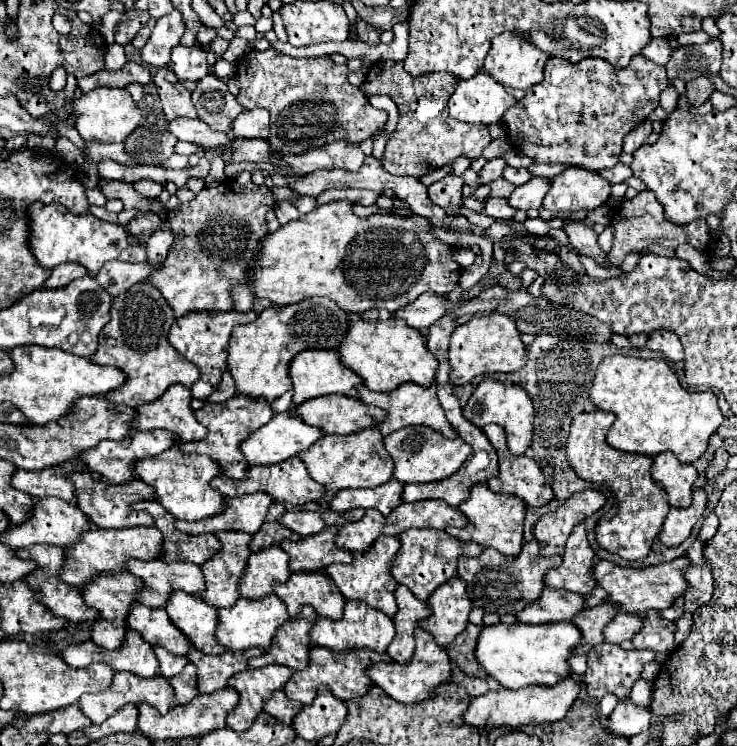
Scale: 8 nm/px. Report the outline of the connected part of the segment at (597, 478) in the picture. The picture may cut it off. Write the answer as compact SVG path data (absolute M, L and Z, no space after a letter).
M601 410L579 414L571 422L571 432L567 440L567 462L577 472L579 478L607 484L615 492L619 512L615 512L613 516L603 516L597 522L595 538L603 550L619 554L623 560L633 562L633 560L643 560L649 554L653 540L661 532L663 520L669 512L669 504L665 500L663 490L651 480L649 470L653 460L649 456L619 452L605 442L605 436L613 420L615 414Z

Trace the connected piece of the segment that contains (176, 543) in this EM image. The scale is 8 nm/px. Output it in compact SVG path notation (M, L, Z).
M155 500L137 502L133 508L145 510L147 514L151 514L151 518L155 520L155 526L163 532L163 546L161 546L161 560L163 562L179 562L181 560L181 562L191 562L191 564L201 566L221 546L219 540L215 538L215 534L191 536L191 534L179 532L173 526L175 516L167 514L167 510L163 510L163 506L159 506L159 502L155 502Z

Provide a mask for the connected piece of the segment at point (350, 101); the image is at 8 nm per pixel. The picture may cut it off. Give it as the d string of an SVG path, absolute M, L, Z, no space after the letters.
M275 48L265 52L249 50L237 60L237 78L241 82L237 100L247 110L259 106L271 112L271 134L267 140L273 150L301 154L341 138L359 144L385 126L387 112L373 108L361 88L349 84L347 74L347 66L343 64L341 70L329 56L293 58Z

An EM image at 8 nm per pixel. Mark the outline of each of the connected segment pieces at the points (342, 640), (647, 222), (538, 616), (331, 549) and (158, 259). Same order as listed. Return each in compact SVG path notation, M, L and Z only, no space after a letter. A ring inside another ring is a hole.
M347 600L345 602L345 612L341 620L329 620L323 616L317 616L311 632L311 642L323 648L331 648L331 650L351 650L351 648L369 648L377 654L383 654L389 646L389 642L395 636L395 626L393 620L389 616L385 616L383 612L367 606L365 602L359 600Z
M649 190L641 192L633 200L625 200L625 204L619 208L619 214L613 218L611 226L615 228L615 242L613 242L613 248L609 252L609 262L613 266L621 266L627 254L641 252L651 244L659 244L659 246L665 246L665 248L677 248L679 244L691 244L701 254L707 254L707 256L713 254L711 234L709 234L707 222L703 218L695 220L695 222L689 222L687 226L677 226L677 224L669 222L663 214L663 206L657 202L655 194L651 194Z
M545 588L541 598L527 604L515 618L523 624L547 624L571 620L577 612L583 610L583 596L567 590Z
M327 526L323 534L307 536L297 542L287 540L279 546L289 554L289 570L291 572L315 572L323 570L333 562L349 564L353 560L353 554L347 550L341 550L335 546L335 526Z
M167 220L161 222L161 226L155 230L155 234L151 234L151 238L145 242L147 248L147 262L151 264L161 264L167 258L167 252L173 244L173 230L171 226L167 226Z

